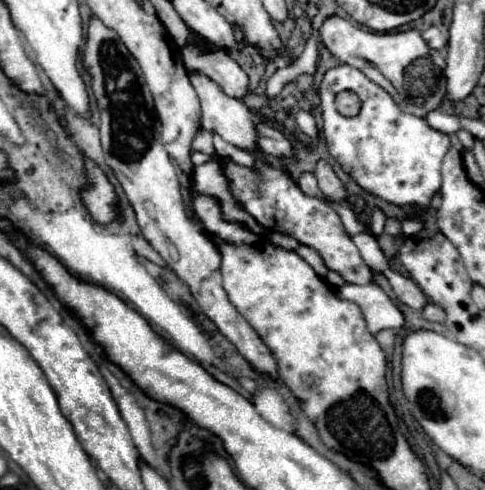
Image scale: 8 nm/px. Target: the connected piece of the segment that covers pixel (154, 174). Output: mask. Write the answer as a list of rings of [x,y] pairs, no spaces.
[[[96,16],[90,18],[86,42],[82,46],[82,66],[92,78],[92,92],[100,110],[100,140],[104,160],[120,182],[130,206],[136,212],[138,226],[150,246],[166,260],[166,264],[184,280],[202,312],[218,326],[218,330],[234,342],[238,352],[262,374],[278,376],[276,360],[256,330],[238,314],[222,288],[220,252],[216,244],[190,220],[180,194],[176,170],[164,144],[160,142],[160,124],[154,112],[152,94],[144,82],[136,58],[120,42],[120,36],[104,26]]]

